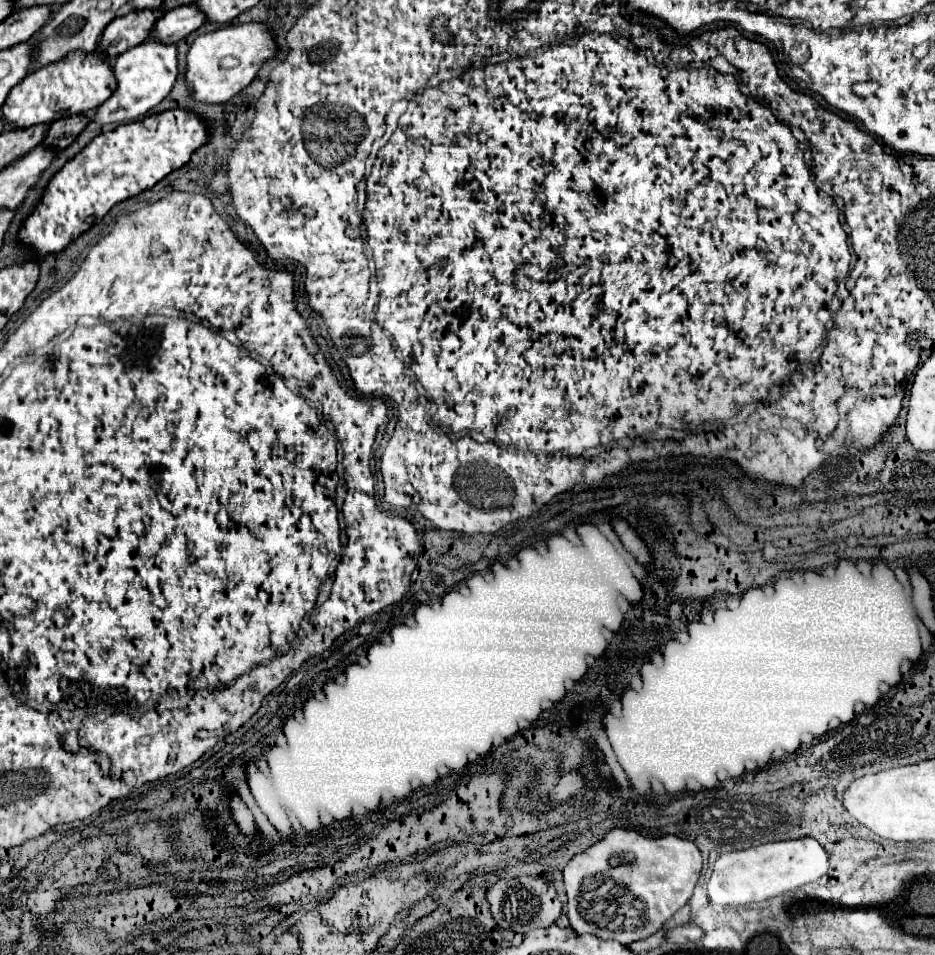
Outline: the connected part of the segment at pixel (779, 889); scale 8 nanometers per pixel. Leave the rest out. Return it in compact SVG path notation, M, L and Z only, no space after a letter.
M812 837L796 841L778 841L768 845L758 845L744 851L724 853L714 863L712 877L708 881L708 897L714 905L750 905L760 903L800 885L818 881L828 873L828 853Z

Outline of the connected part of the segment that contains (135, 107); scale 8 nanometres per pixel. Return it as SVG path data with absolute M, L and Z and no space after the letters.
M144 41L124 51L122 55L118 55L116 61L112 63L112 71L118 85L116 85L116 91L98 109L94 109L92 123L96 123L98 127L108 123L128 123L128 121L140 119L170 93L178 73L176 45Z

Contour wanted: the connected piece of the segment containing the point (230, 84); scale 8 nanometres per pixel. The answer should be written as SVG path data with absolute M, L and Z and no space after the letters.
M246 23L246 25L230 25L216 29L212 33L198 35L188 49L188 69L184 73L184 81L188 85L188 93L194 101L218 105L230 101L238 95L258 73L262 63L276 53L276 43L272 33L262 23Z

